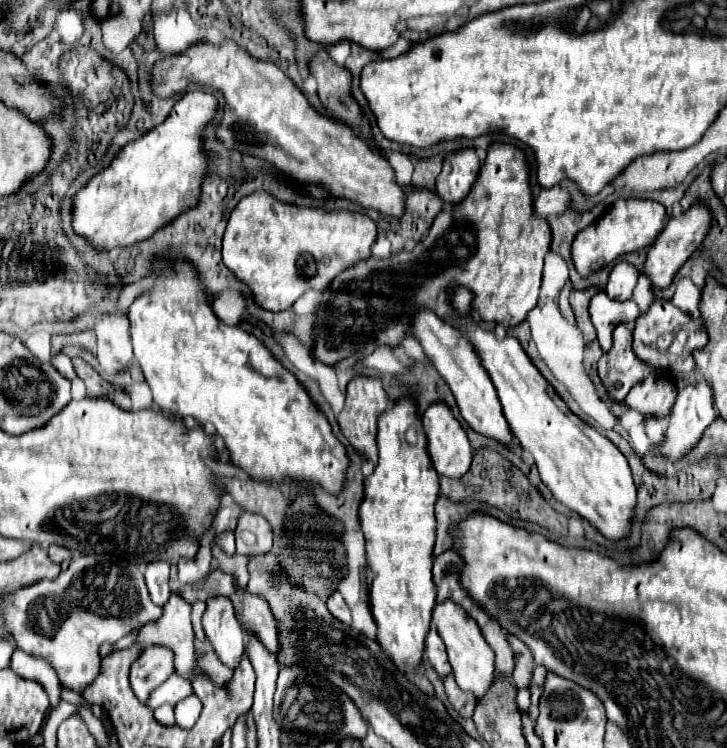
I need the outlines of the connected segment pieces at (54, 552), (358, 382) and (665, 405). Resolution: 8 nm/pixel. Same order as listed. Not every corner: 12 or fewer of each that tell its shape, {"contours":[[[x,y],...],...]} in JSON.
{"contours":[[[50,545],[49,558],[56,564],[71,560],[73,553],[66,547]],[[354,377],[338,425],[376,465],[378,417],[388,409],[380,379]],[[650,371],[624,403],[644,417],[662,419],[676,399],[672,379]]]}

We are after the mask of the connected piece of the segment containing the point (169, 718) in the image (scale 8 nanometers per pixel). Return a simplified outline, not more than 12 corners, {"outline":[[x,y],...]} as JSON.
{"outline":[[162,705],[154,711],[158,723],[174,725],[174,707]]}

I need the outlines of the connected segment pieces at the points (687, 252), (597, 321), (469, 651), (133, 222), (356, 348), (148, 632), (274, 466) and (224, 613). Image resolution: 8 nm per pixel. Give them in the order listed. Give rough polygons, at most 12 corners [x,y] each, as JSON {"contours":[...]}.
{"contours":[[[696,203],[672,217],[650,245],[642,275],[652,289],[672,283],[710,229]],[[604,291],[590,301],[590,317],[602,351],[612,347],[612,329],[634,321],[638,305],[614,301]],[[460,605],[432,615],[458,687],[480,701],[494,683],[494,651]],[[186,91],[72,199],[96,251],[198,203],[214,97]],[[488,149],[470,195],[412,251],[362,259],[322,295],[312,357],[396,347],[452,289],[484,323],[536,305],[546,219],[528,163]],[[176,593],[164,615],[138,631],[136,643],[172,647],[176,673],[192,679],[190,605]],[[184,255],[128,309],[154,405],[256,481],[340,493],[326,417]],[[208,599],[202,629],[230,669],[244,653],[244,633],[230,599]]]}

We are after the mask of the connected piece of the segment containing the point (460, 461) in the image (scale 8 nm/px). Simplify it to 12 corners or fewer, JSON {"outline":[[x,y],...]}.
{"outline":[[446,403],[422,415],[426,449],[438,475],[470,469],[466,431]]}

